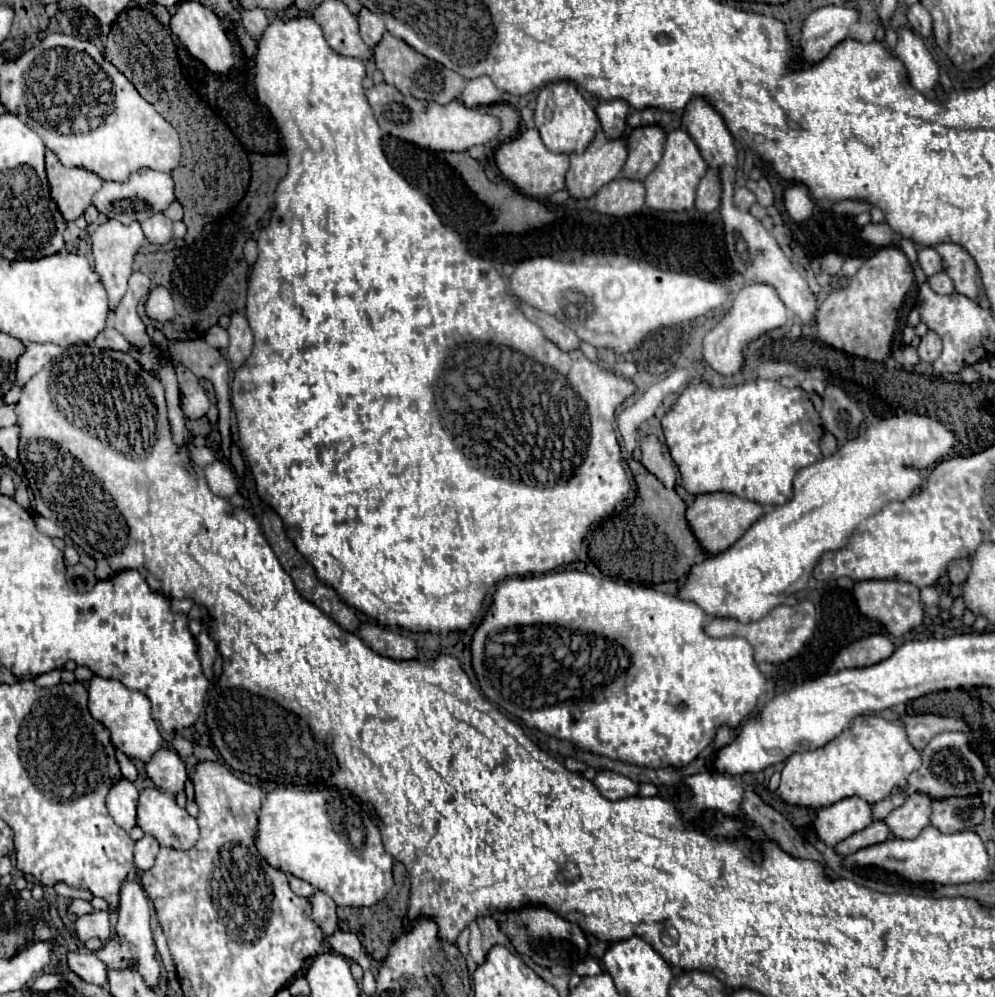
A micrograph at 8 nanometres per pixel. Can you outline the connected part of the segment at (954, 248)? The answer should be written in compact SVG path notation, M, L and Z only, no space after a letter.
M953 242L937 244L935 250L943 256L947 274L955 282L955 290L971 300L977 300L977 286L975 286L977 264L971 258L971 254L963 246L953 244Z

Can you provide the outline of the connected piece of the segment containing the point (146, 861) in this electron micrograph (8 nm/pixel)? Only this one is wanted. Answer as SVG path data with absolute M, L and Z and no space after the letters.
M145 834L139 842L135 842L135 868L137 870L149 870L155 862L155 856L159 852L159 842L151 838L151 834Z

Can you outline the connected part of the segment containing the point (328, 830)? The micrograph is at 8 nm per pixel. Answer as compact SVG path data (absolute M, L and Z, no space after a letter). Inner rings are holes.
M279 786L271 790L259 810L255 846L269 866L323 890L337 906L373 906L393 886L393 858L381 844L379 828L349 794L335 788L309 792Z

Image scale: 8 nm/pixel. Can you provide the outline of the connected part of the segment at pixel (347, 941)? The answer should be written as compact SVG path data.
M337 930L333 936L329 936L327 942L331 944L331 948L337 954L341 954L345 958L351 958L351 960L357 960L359 954L363 952L361 942L359 942L359 938L353 932L341 932L341 930Z

